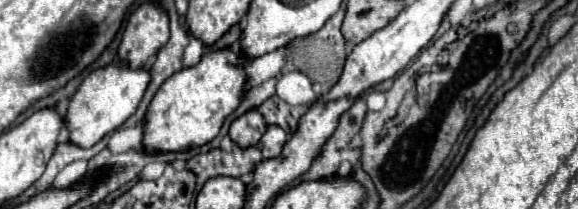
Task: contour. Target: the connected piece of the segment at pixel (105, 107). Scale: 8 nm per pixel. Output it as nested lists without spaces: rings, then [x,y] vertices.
[[[110,63],[106,67],[100,67],[92,71],[74,97],[70,99],[68,113],[66,113],[66,127],[70,131],[70,141],[82,147],[96,145],[104,135],[116,131],[130,115],[136,113],[136,107],[150,83],[150,71],[140,67],[140,69],[130,69],[128,63]]]

